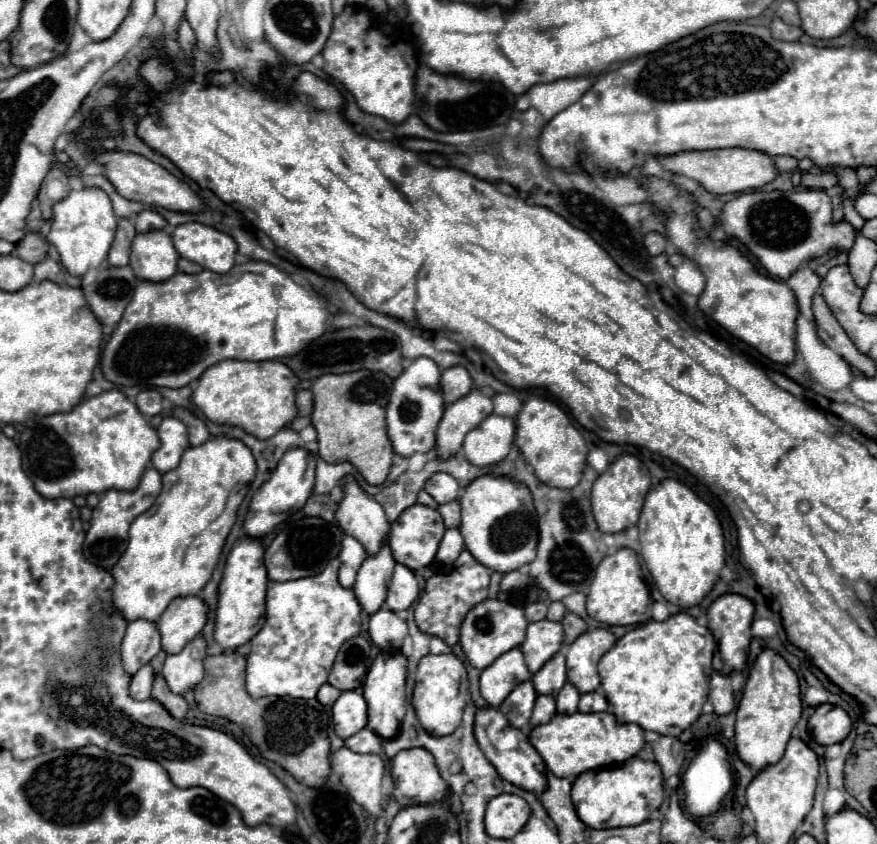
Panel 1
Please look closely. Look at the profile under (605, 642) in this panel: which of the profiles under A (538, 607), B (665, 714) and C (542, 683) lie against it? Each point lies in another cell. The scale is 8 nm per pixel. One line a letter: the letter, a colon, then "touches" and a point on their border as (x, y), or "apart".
A: apart
B: touches (599, 660)
C: touches (565, 666)

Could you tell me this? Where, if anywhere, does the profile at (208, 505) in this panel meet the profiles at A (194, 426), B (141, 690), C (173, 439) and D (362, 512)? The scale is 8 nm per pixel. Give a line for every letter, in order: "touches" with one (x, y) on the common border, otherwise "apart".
A: touches (201, 444)
B: touches (139, 669)
C: touches (179, 462)
D: apart

